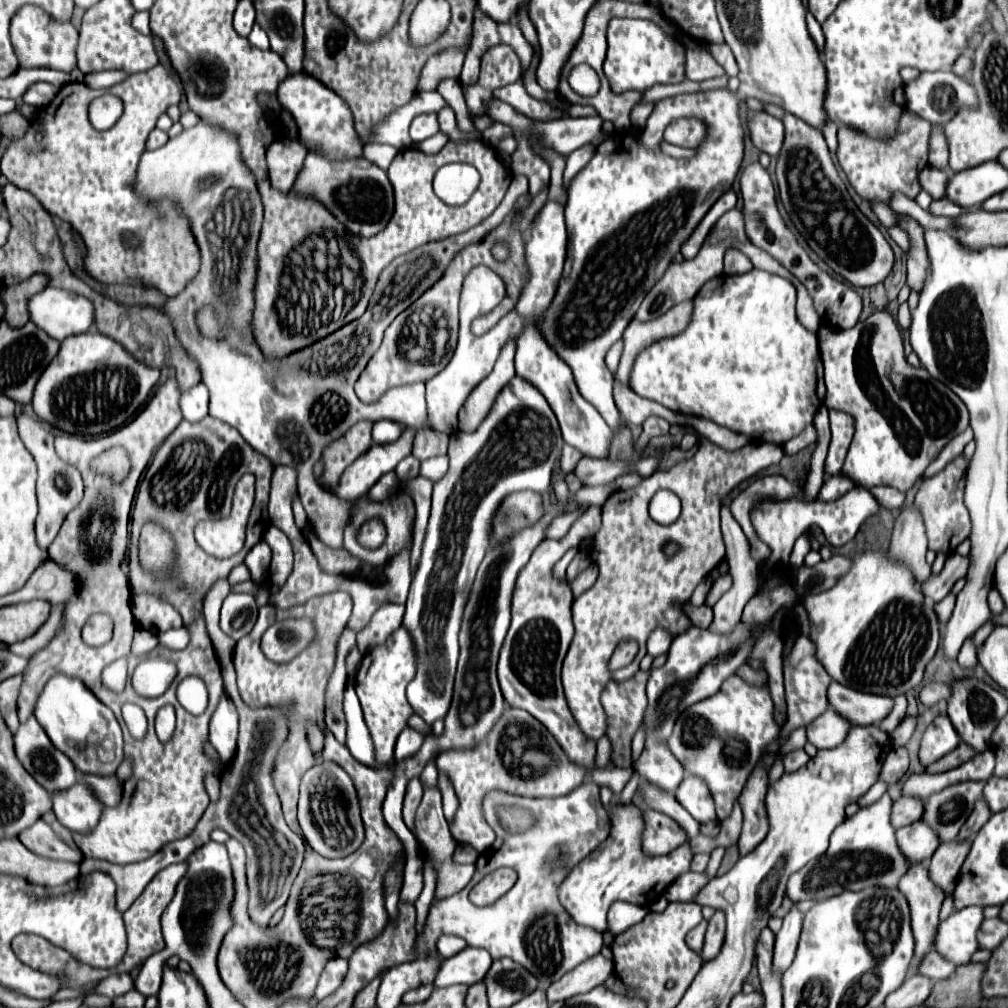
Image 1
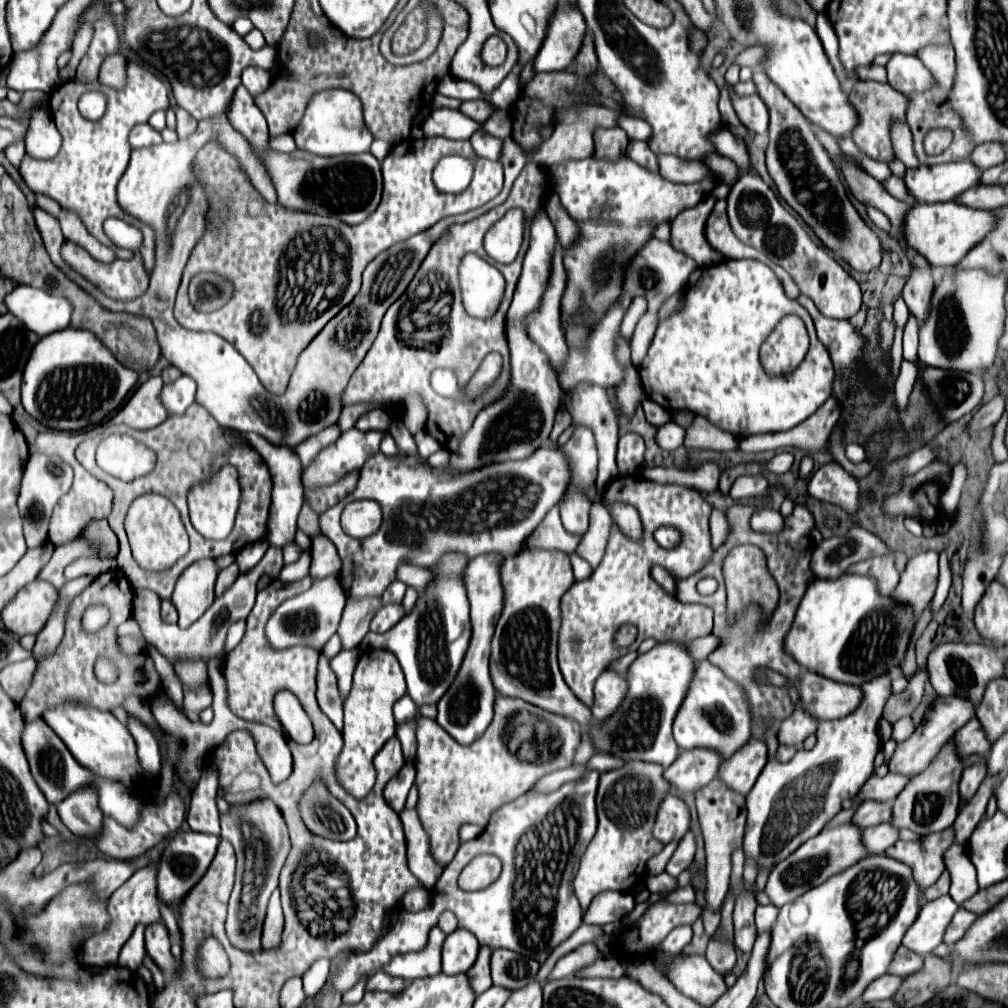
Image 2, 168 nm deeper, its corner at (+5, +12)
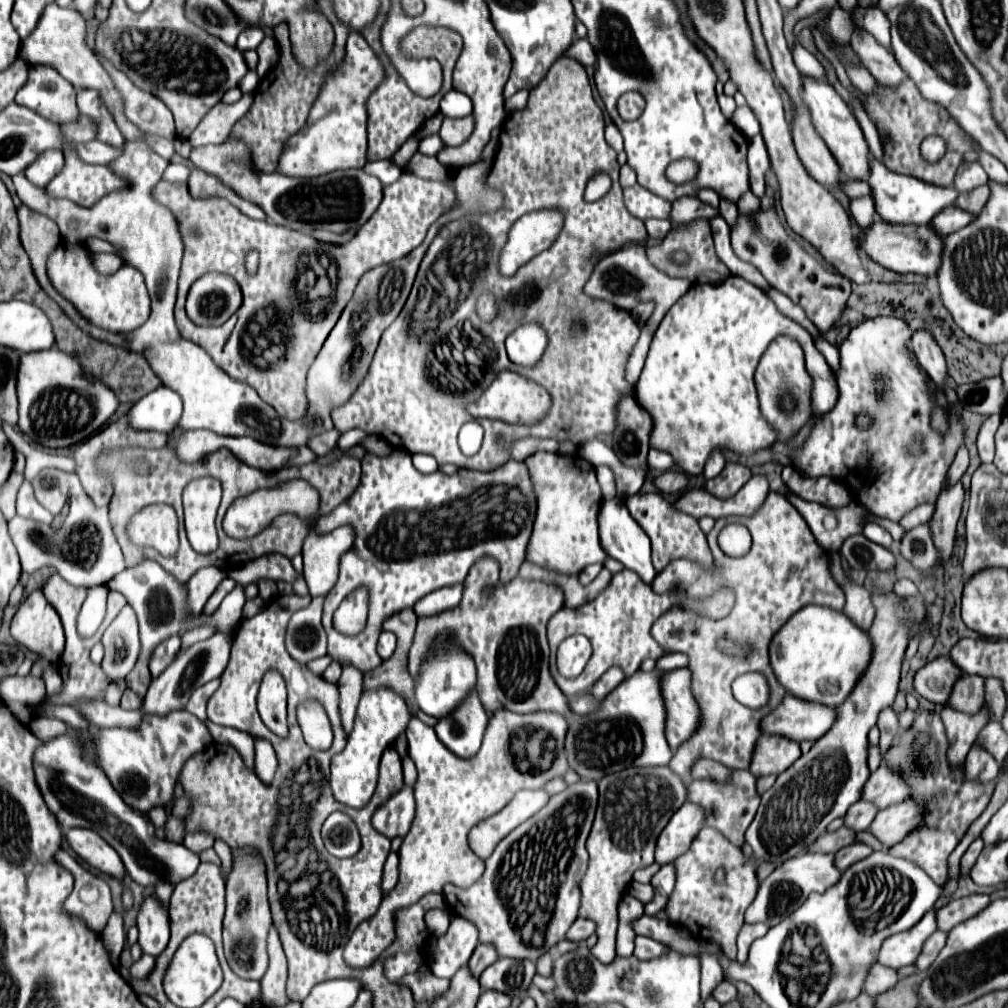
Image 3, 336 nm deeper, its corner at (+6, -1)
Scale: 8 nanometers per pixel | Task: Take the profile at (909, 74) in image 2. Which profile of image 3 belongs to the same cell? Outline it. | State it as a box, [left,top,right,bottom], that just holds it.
[850,29,908,89]

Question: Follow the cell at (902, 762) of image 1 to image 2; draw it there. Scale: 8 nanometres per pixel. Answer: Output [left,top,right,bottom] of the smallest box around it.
[893,716,915,742]

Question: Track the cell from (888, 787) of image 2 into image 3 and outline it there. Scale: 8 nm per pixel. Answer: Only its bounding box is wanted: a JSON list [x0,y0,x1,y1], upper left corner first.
[844,801,878,831]

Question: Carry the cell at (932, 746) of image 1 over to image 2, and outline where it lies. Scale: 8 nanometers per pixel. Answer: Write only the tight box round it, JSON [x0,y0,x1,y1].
[889,696,975,776]

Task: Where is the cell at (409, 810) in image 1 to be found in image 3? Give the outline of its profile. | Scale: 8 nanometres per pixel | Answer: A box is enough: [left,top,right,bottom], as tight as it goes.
[372,785,414,839]

